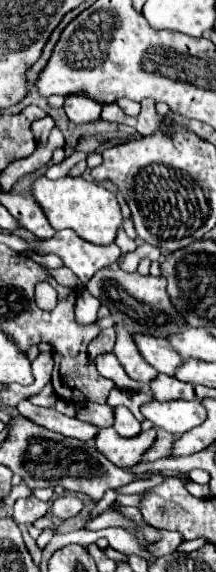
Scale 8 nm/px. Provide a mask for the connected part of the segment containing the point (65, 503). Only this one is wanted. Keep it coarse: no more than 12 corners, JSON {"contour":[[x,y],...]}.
{"contour":[[67,494],[53,500],[51,514],[59,520],[81,512],[83,502]]}

